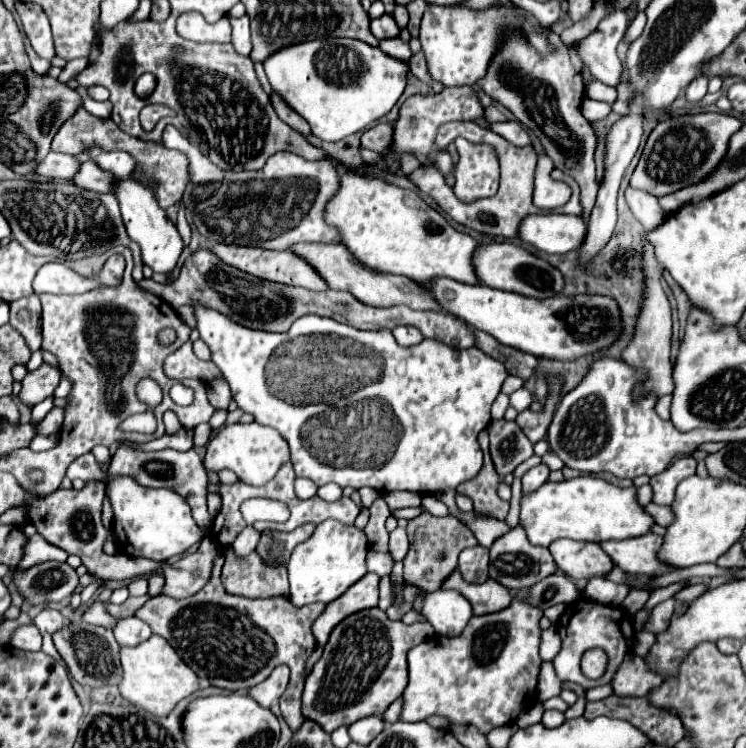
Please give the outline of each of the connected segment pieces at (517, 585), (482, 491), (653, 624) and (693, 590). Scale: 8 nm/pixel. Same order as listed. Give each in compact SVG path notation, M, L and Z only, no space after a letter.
M517 525L503 537L499 537L491 545L491 563L489 563L489 577L497 583L505 585L507 589L525 589L535 585L537 581L553 575L557 571L557 565L549 553L547 547L533 547L525 535L525 531Z
M483 431L479 435L479 445L485 453L485 461L481 471L471 479L461 483L461 487L457 487L457 493L469 497L473 501L473 509L479 515L485 517L493 517L493 519L505 519L509 513L509 503L499 499L497 495L497 485L499 485L499 475L491 463L489 457L489 441L487 441L487 431Z
M667 599L667 601L659 603L659 605L653 609L653 613L651 613L645 629L647 629L647 631L653 631L653 633L665 631L665 629L669 627L671 617L673 617L673 605L675 605L673 599Z
M699 583L699 585L689 585L689 587L685 587L681 593L677 593L675 599L679 599L679 601L683 599L683 601L691 603L691 601L699 599L705 591L707 591L707 585L703 585L703 583Z

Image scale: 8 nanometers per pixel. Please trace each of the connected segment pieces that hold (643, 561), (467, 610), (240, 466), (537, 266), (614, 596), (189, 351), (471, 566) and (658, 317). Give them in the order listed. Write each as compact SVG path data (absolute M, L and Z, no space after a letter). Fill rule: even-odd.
M641 535L637 539L625 539L625 541L609 541L601 543L603 551L609 553L613 559L613 565L623 569L625 573L643 573L643 575L663 575L671 571L657 559L657 551L663 543L663 537L659 535Z
M437 589L433 593L425 593L421 615L439 635L455 637L465 629L473 611L461 593L453 589Z
M235 423L225 425L219 429L219 435L211 437L207 443L207 455L205 455L205 467L211 471L231 469L237 473L237 477L249 485L263 485L269 479L275 477L279 467L289 461L289 447L285 439L271 427L263 427L259 423Z
M489 243L489 245L479 245L473 253L473 269L479 279L479 283L489 285L493 289L501 291L513 291L525 297L535 297L535 299L547 299L553 297L563 289L563 277L561 273L549 265L547 261L535 257L533 253L513 245L513 243Z
M589 579L587 587L583 589L583 595L587 599L605 605L621 605L627 593L629 593L627 585L617 585L609 579Z
M187 341L183 347L179 347L165 359L163 371L169 378L180 381L187 378L211 381L213 377L221 375L219 369L213 365L213 361L201 361L195 357L191 341Z
M475 545L471 549L465 549L459 555L459 571L461 577L469 583L485 583L487 579L487 563L489 563L489 549Z
M645 241L643 245L643 267L645 267L645 287L643 287L643 299L637 315L637 325L633 331L633 339L623 349L621 357L631 367L643 367L649 371L649 379L645 387L649 387L649 393L667 395L673 391L673 363L671 363L671 305L667 301L667 295L661 287L661 277L665 267L661 267L653 255L653 245Z

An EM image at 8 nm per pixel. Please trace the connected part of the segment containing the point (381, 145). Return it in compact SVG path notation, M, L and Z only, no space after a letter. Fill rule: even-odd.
M377 123L375 127L367 129L361 135L361 147L373 149L381 155L387 155L391 151L391 141L393 141L393 127L389 123Z

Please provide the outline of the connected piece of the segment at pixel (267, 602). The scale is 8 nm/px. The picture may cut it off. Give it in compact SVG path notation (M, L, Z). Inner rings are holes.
M217 555L213 559L211 579L201 591L181 601L167 595L151 597L135 613L135 617L145 621L153 633L167 639L167 643L197 673L199 679L227 691L247 691L267 679L277 665L289 665L291 681L287 693L281 697L281 715L291 731L297 731L305 721L301 715L305 661L315 649L311 625L323 613L325 603L293 607L293 603L281 597L247 599L229 595L219 581L221 567L223 555Z

